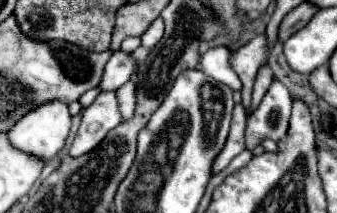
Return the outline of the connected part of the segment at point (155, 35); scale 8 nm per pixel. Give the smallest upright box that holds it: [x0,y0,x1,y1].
[141,18,163,48]

